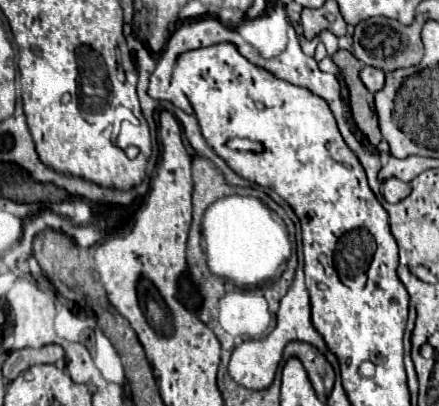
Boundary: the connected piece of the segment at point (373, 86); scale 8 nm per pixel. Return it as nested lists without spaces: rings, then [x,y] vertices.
[[[362,65],[362,69],[360,69],[360,79],[362,79],[362,83],[366,85],[368,91],[376,93],[376,91],[380,91],[382,85],[384,85],[384,71],[372,69],[372,67],[368,67],[368,65]]]

